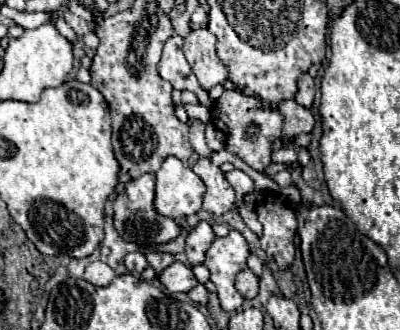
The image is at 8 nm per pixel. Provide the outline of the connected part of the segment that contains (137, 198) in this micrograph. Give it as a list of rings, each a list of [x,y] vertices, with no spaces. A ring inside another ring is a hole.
[[[144,174],[138,180],[130,180],[124,186],[124,190],[116,196],[116,200],[114,200],[114,228],[126,242],[144,244],[142,248],[154,248],[158,244],[172,242],[182,232],[182,228],[178,226],[176,220],[162,216],[154,208],[154,174]]]

